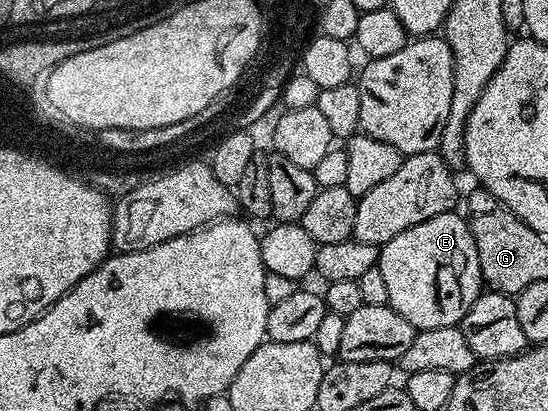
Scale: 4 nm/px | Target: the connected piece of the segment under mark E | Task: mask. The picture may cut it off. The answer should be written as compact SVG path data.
M458 212L432 216L432 220L424 220L424 224L416 224L400 232L400 236L392 236L392 240L388 240L379 249L377 266L388 288L388 304L400 316L404 316L404 320L408 320L415 331L458 326L468 308L472 308L484 290L476 244L465 217Z

